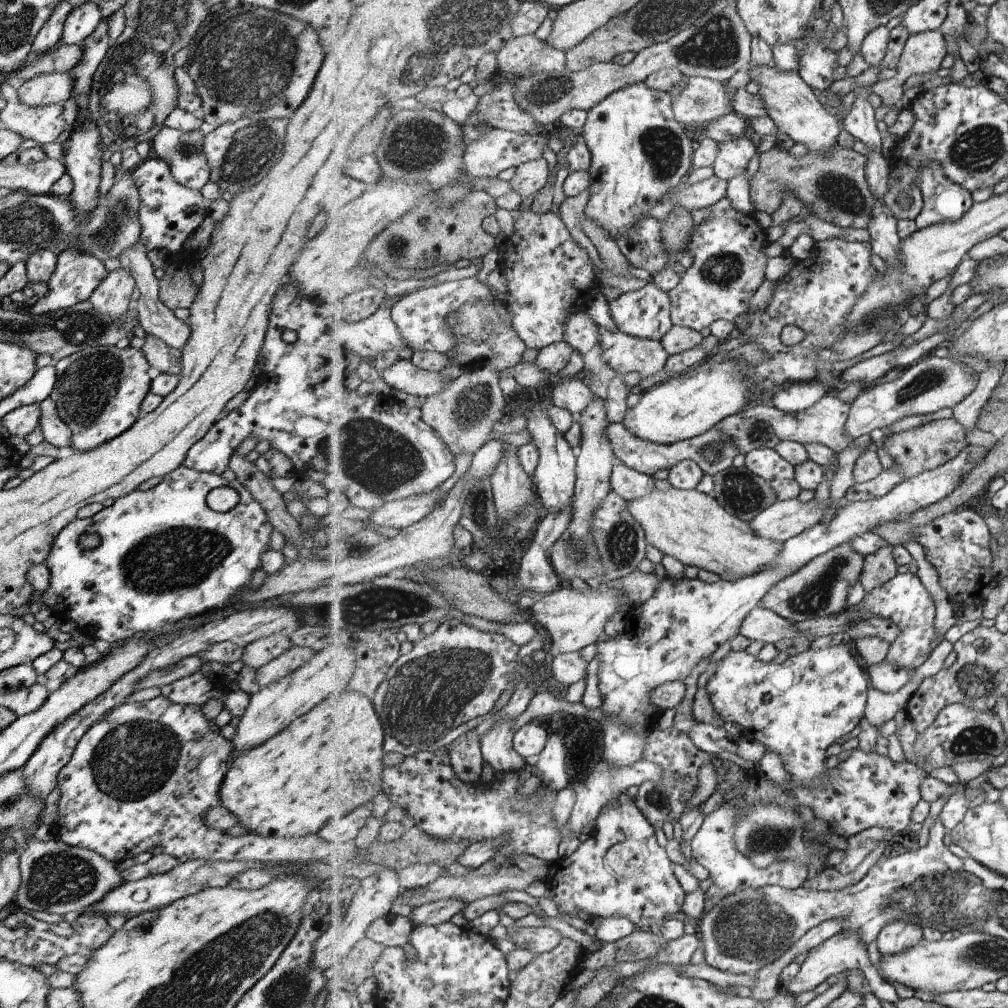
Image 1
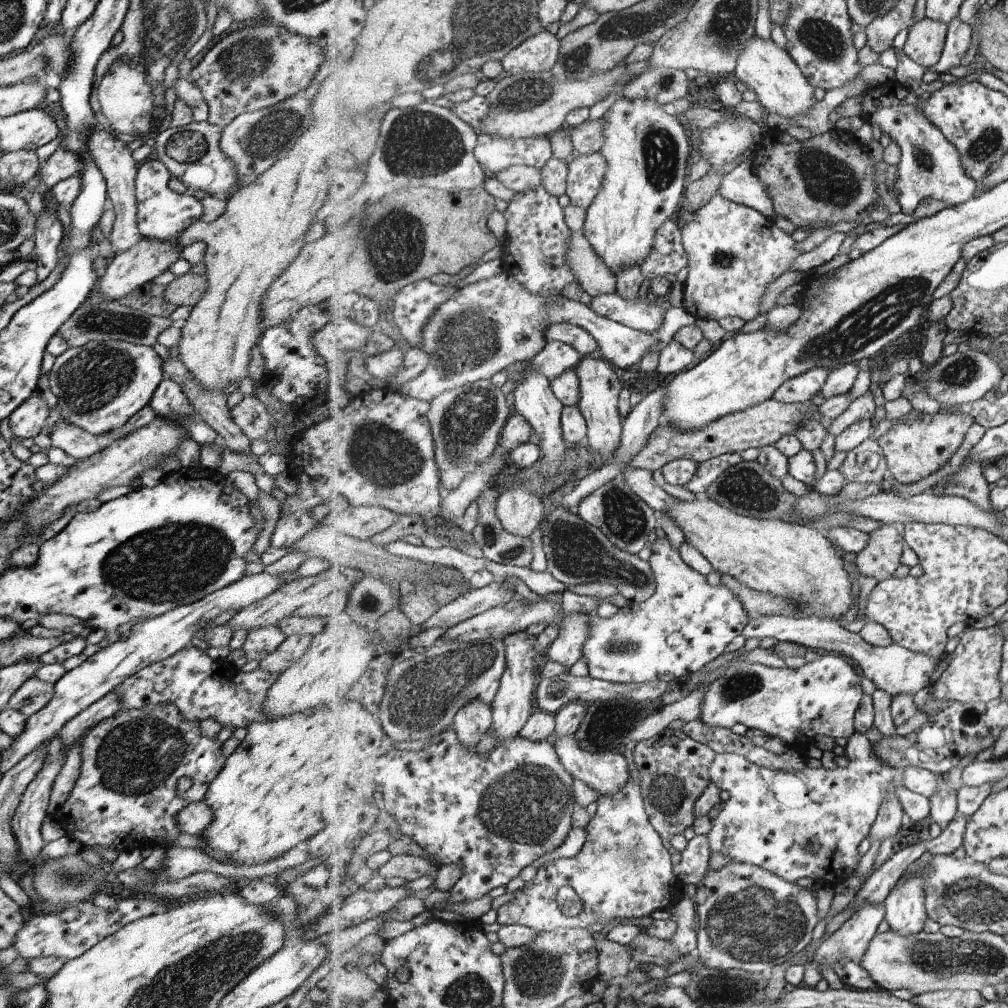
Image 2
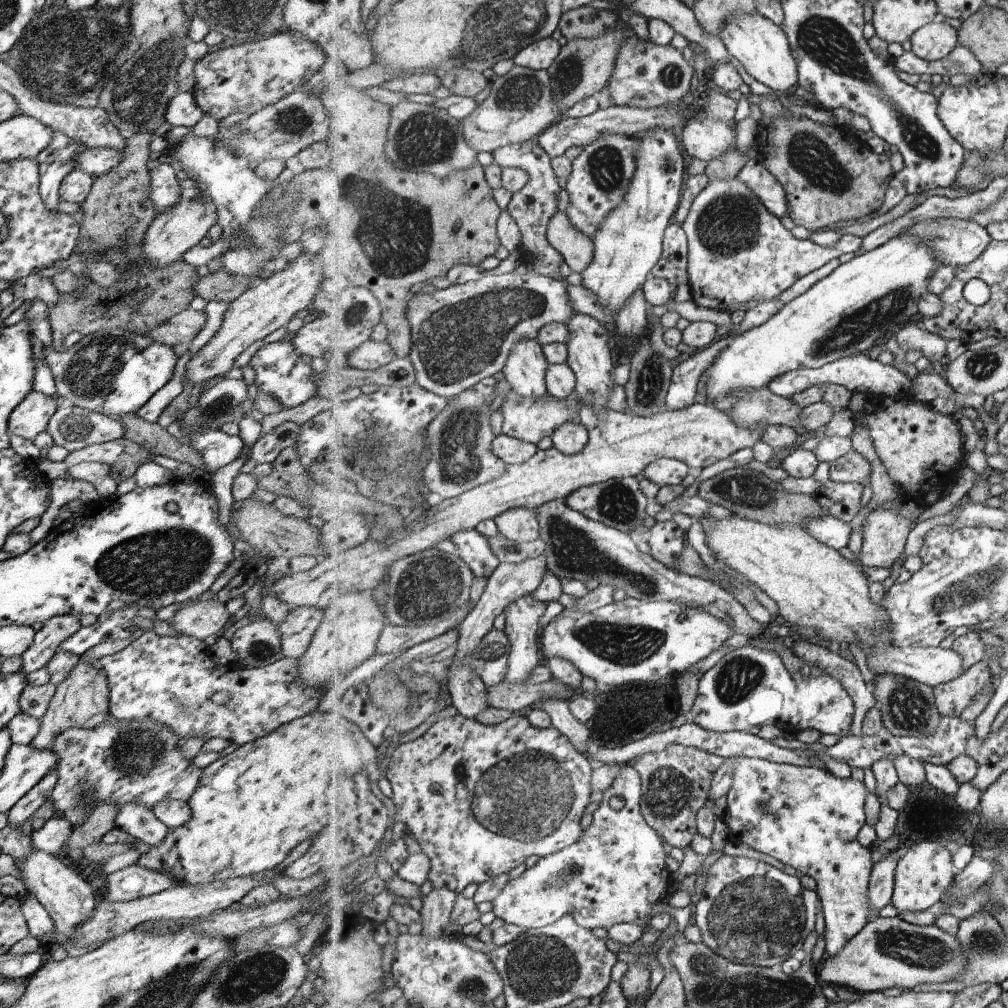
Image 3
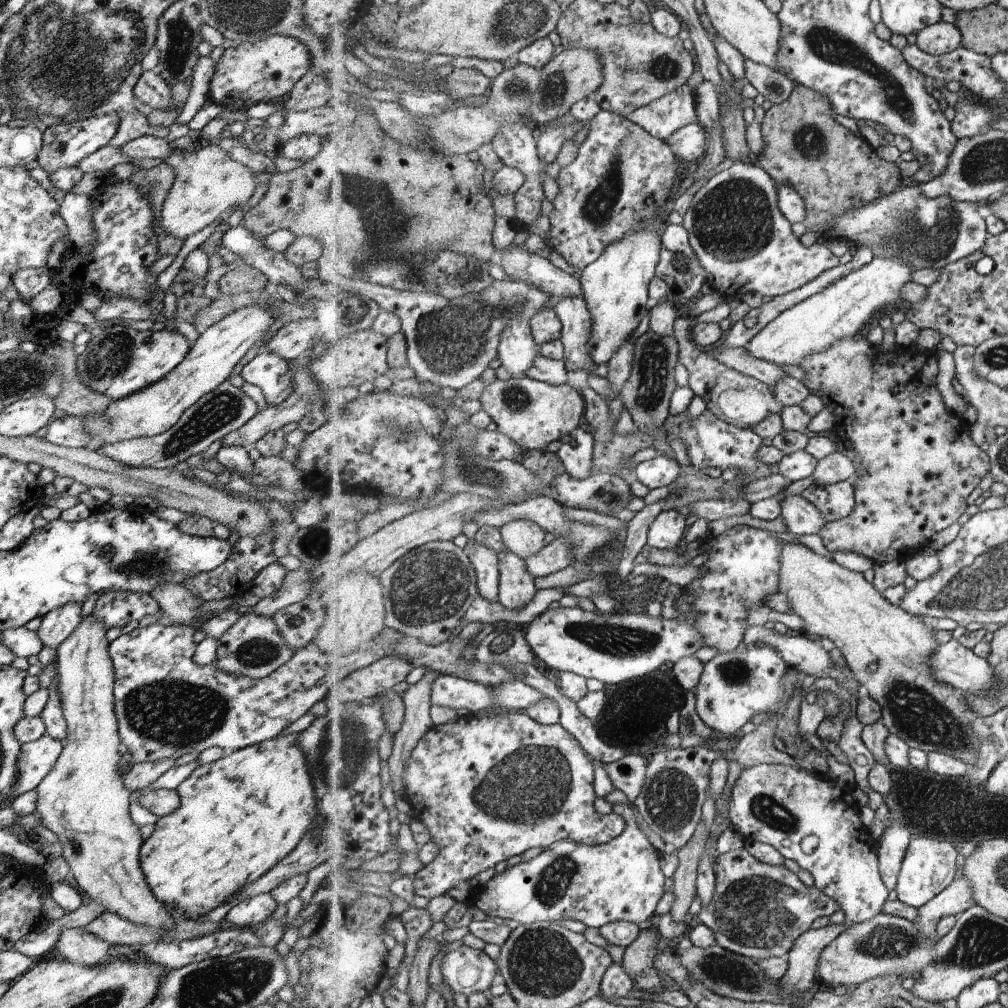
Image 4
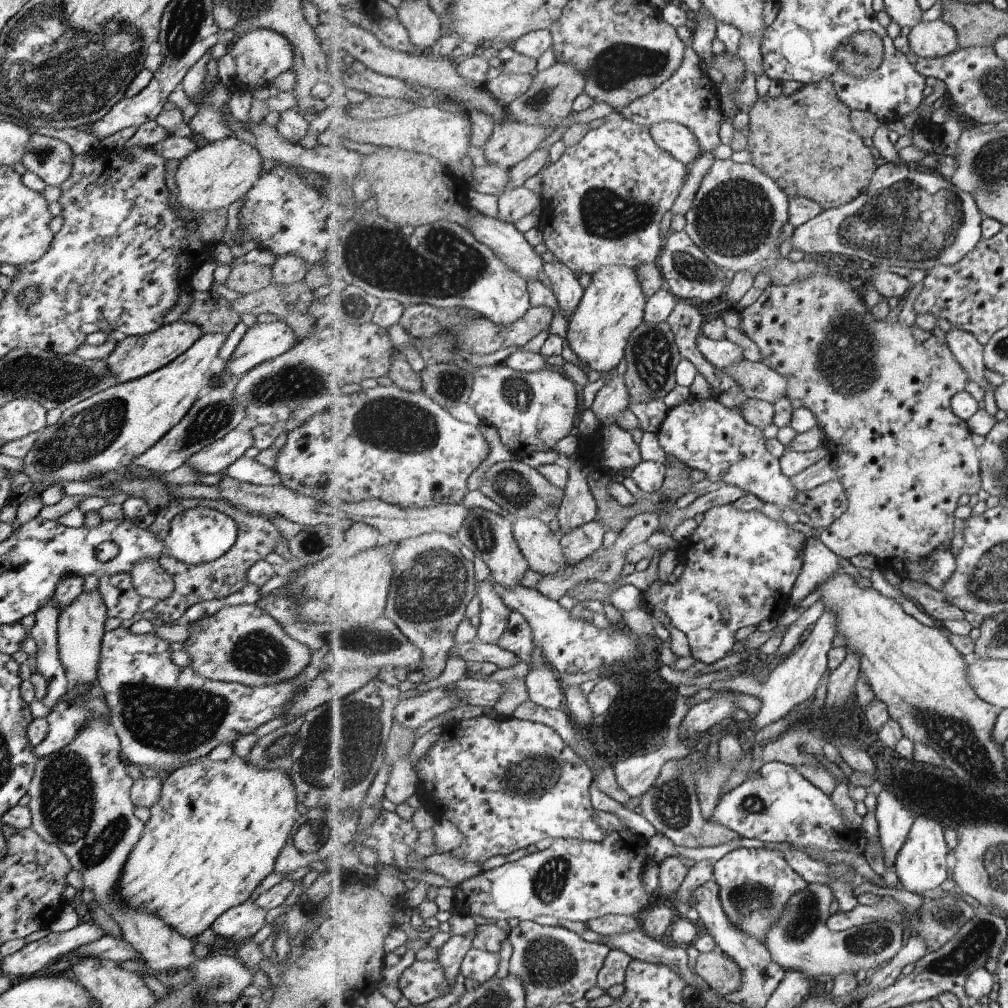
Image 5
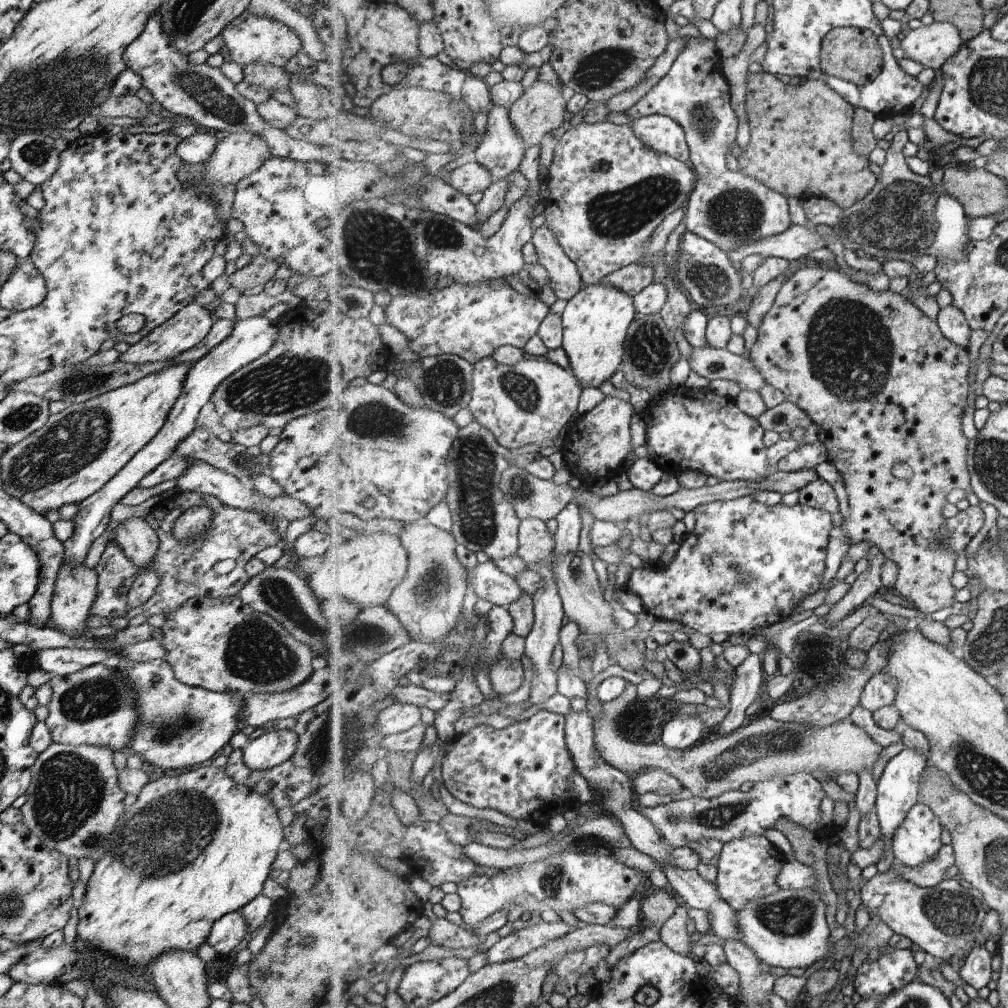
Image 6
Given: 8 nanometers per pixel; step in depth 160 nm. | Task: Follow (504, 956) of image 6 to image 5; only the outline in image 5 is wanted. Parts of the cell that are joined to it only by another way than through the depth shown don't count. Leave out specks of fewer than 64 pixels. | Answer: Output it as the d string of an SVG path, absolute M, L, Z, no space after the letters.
M473 947L464 958L460 970L465 978L472 978L481 984L490 981L497 974L499 964L499 953Z

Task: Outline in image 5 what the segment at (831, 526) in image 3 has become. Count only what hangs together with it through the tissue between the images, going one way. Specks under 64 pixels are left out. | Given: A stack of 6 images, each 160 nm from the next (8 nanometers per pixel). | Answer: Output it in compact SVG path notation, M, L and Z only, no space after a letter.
M690 396L683 404L670 409L658 432L661 446L667 454L691 469L699 469L714 484L741 487L765 502L791 509L799 494L790 477L782 471L781 460L765 446L765 436L752 425L741 409L729 408L715 396L706 399Z

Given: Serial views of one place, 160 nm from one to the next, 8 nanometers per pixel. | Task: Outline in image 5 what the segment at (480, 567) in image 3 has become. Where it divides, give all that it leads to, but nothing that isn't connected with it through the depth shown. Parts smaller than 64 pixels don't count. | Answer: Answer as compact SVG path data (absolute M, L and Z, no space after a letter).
M490 577L481 583L477 595L481 599L481 623L476 638L484 643L497 645L509 626L512 610L495 590Z

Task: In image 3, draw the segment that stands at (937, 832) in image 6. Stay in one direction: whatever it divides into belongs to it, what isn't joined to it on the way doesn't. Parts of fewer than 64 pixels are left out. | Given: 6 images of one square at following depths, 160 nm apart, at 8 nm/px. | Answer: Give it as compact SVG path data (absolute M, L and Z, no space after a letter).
M935 840L914 844L903 853L902 859L898 862L891 904L898 912L919 912L937 908L947 890L951 888L956 875L957 871L953 866L949 849L945 848L945 843Z

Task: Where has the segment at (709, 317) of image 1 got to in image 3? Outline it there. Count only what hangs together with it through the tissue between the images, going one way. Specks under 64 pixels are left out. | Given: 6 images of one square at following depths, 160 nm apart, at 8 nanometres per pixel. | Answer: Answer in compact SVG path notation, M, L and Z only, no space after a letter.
M739 177L709 183L696 196L681 225L690 243L690 280L683 294L697 305L722 311L737 310L751 300L758 303L774 300L797 280L819 270L841 254L859 254L864 239L843 235L834 247L824 247L809 239L799 240Z

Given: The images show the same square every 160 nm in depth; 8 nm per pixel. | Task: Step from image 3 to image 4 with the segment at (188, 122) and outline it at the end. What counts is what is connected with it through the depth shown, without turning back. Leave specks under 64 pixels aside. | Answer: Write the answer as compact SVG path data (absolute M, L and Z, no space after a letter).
M152 71L140 73L137 82L132 88L136 99L152 109L174 109L170 97L170 88L165 85L161 77Z

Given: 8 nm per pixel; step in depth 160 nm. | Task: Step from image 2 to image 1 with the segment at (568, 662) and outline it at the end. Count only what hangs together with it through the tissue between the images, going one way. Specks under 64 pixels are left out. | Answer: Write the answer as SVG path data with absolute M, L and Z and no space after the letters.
M564 584L559 590L543 595L527 610L531 622L536 621L546 628L552 640L550 650L554 657L570 652L581 652L585 646L596 644L599 636L606 632L606 624L619 608L617 595L624 594L612 588L577 590Z

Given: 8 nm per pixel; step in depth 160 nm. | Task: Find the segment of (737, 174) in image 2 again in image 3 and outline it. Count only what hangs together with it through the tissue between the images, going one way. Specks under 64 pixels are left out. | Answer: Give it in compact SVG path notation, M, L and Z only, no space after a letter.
M751 158L738 176L764 200L767 208L779 218L790 214L788 194L780 180L758 158Z

